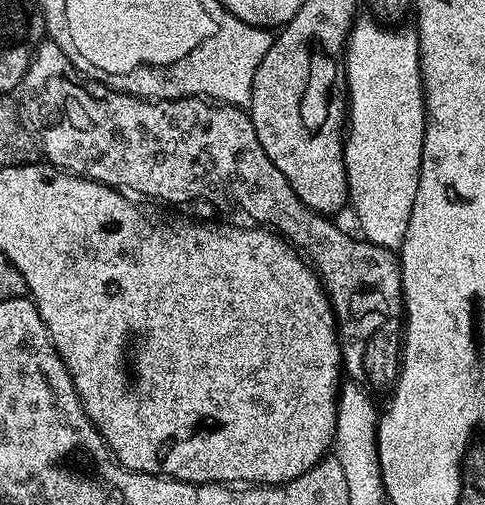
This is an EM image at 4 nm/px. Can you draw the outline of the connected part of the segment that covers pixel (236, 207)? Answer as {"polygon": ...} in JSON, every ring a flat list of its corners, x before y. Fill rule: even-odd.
{"polygon":[[46,39,42,44,37,46,36,52,33,54,30,71,24,75,20,86,20,94,22,93,22,105,20,104,20,112,28,122,31,130,36,134,36,140,40,146,41,152,46,152,45,160,53,165,55,169,61,169,67,173,81,175,89,179,89,181,98,181,101,185,108,185,111,189,125,191,130,195,137,195,142,199,150,199,146,197,155,197,158,201,171,201,172,204,178,205,181,201,194,201,197,197,203,197,210,205,215,205,218,209,223,209,226,213,239,213,242,217,247,217,247,222,253,223,258,227,269,227,271,230,277,231,281,236,285,237,295,249,304,254,305,260,309,262,318,280,321,281,326,296,330,298,331,306,334,310,336,318,336,328,342,346,342,363,345,372,353,382,365,383,370,385,386,385,397,378,400,368,400,350,404,345,404,306,402,304,402,267,399,258,395,256,391,250,372,245,365,239,353,237,350,233,345,233,338,225,333,225,329,216,317,213,306,207,296,195,296,191,292,191,292,187,288,183,288,179,284,179,284,175,280,175,280,171,272,163,272,159,268,159,268,155,264,151,264,147,260,147,260,139,256,139,256,131,254,124,250,122,249,112,243,111,234,105,214,104,209,100,201,97,188,97,177,101,153,101,143,99,141,97,133,97,130,93,119,93,116,89,111,89,105,83,97,83,89,89,86,86,84,78,78,74,79,66,75,64,69,53,56,44,55,41]]}

